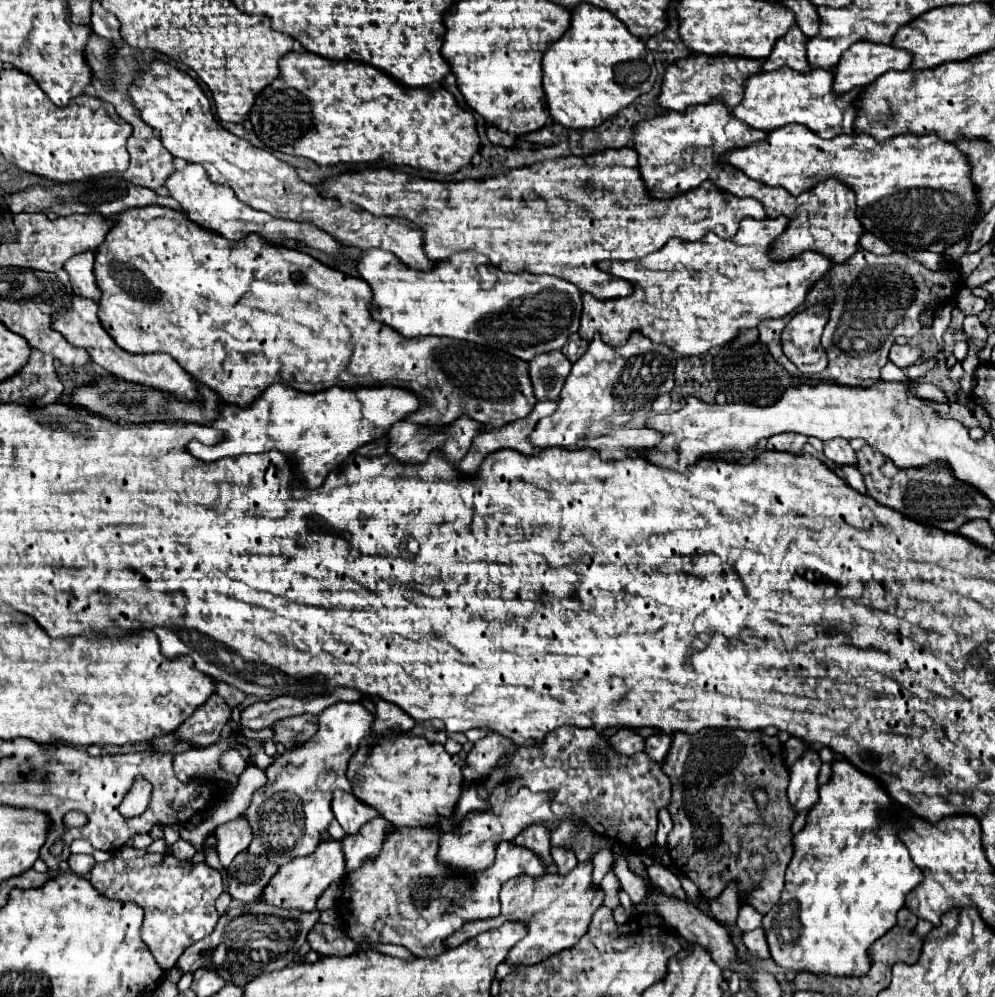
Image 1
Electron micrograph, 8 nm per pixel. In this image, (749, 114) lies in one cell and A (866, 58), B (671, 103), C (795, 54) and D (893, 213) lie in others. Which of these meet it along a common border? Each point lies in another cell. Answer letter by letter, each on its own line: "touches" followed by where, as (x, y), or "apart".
A: touches (843, 93)
B: touches (743, 88)
C: touches (787, 68)
D: touches (811, 131)

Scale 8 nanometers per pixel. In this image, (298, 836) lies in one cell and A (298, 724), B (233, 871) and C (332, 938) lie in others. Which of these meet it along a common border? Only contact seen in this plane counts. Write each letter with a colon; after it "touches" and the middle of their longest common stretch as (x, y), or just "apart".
A: touches (304, 742)
B: touches (265, 856)
C: apart

